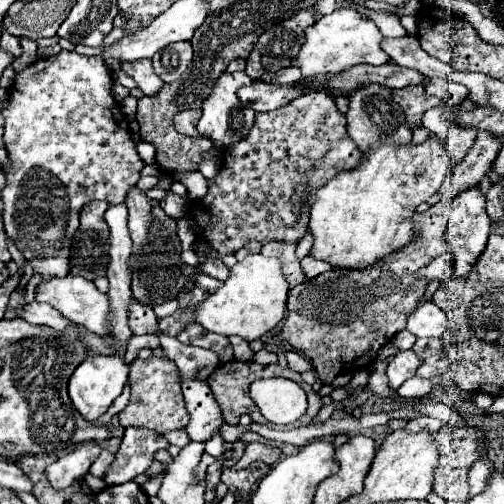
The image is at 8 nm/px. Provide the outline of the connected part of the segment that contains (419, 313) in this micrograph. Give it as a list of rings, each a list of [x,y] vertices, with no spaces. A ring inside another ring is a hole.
[[[428,302],[412,312],[406,330],[416,338],[440,338],[448,328],[448,316],[434,302]]]

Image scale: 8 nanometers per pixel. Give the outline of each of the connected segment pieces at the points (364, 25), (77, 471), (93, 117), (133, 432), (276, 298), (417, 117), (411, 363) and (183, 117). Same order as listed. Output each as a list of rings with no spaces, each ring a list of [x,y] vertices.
[[[352,8],[334,10],[328,16],[320,16],[308,30],[306,30],[306,42],[298,50],[296,58],[292,60],[292,66],[300,68],[302,76],[316,76],[316,74],[334,74],[348,70],[356,64],[386,64],[390,58],[380,48],[382,34],[376,28],[376,24],[370,18],[362,18]]]
[[[88,442],[88,444],[80,444],[74,452],[66,454],[64,458],[56,460],[54,464],[50,464],[46,468],[46,476],[50,480],[50,484],[54,488],[66,488],[70,486],[74,480],[84,478],[84,474],[88,472],[90,464],[98,458],[100,454],[100,446],[96,442]]]
[[[62,50],[18,72],[10,88],[10,106],[2,110],[6,118],[2,138],[10,156],[10,172],[6,174],[6,188],[2,190],[4,228],[6,234],[14,238],[16,248],[32,264],[34,272],[40,272],[44,280],[54,276],[64,278],[68,274],[70,242],[78,228],[80,208],[90,200],[122,204],[128,190],[140,180],[144,162],[136,152],[128,120],[110,90],[112,76],[102,58]]]
[[[126,428],[122,444],[110,464],[110,470],[104,474],[108,486],[130,482],[134,476],[144,474],[154,460],[154,452],[168,448],[169,443],[162,434],[148,428]]]
[[[248,254],[240,264],[232,266],[230,278],[222,284],[222,288],[218,288],[196,306],[194,320],[202,324],[208,332],[222,336],[240,336],[246,342],[252,342],[270,332],[284,318],[286,298],[288,286],[282,278],[278,258]]]
[[[426,78],[424,82],[416,84],[416,86],[406,86],[400,90],[390,90],[392,98],[404,108],[406,114],[406,124],[414,130],[422,126],[422,116],[426,110],[442,106],[442,100],[438,100],[436,96],[426,96],[426,84],[430,80]]]
[[[414,350],[398,352],[398,354],[390,360],[388,370],[386,370],[388,380],[390,380],[390,388],[392,388],[392,390],[398,390],[398,386],[400,386],[404,380],[408,380],[408,378],[412,378],[412,376],[416,374],[416,370],[418,370],[420,364],[422,364],[422,362],[420,362],[420,358],[414,354]]]
[[[190,109],[178,113],[173,119],[176,130],[182,132],[182,134],[186,134],[186,136],[192,136],[192,138],[202,136],[202,134],[196,130],[196,122],[198,122],[201,114],[201,109]]]

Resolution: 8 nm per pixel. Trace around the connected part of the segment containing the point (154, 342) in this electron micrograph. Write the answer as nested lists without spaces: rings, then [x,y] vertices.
[[[134,336],[134,338],[130,340],[130,344],[128,344],[126,354],[124,354],[124,362],[126,362],[126,364],[132,364],[142,348],[152,348],[152,350],[154,350],[154,348],[158,348],[158,346],[160,346],[158,336]]]

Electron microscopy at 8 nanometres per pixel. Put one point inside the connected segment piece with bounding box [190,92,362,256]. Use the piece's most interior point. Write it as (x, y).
(264, 190)

